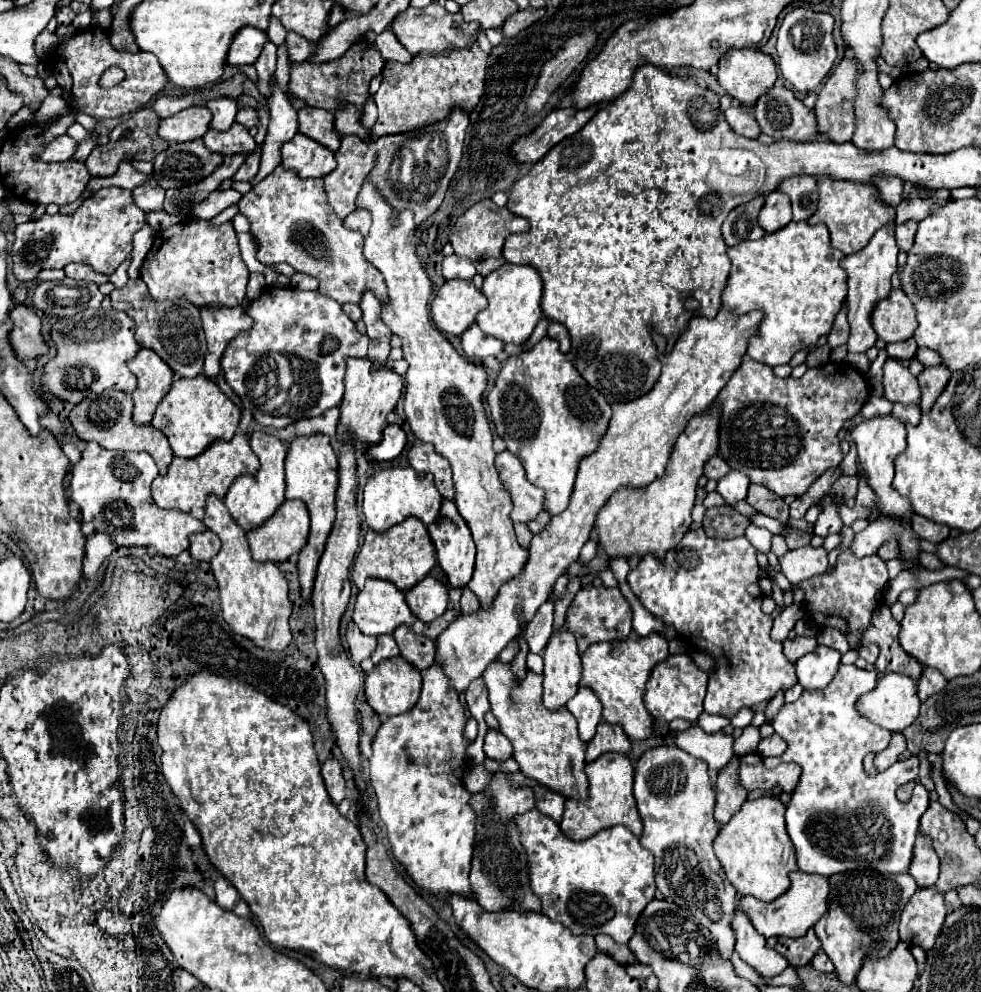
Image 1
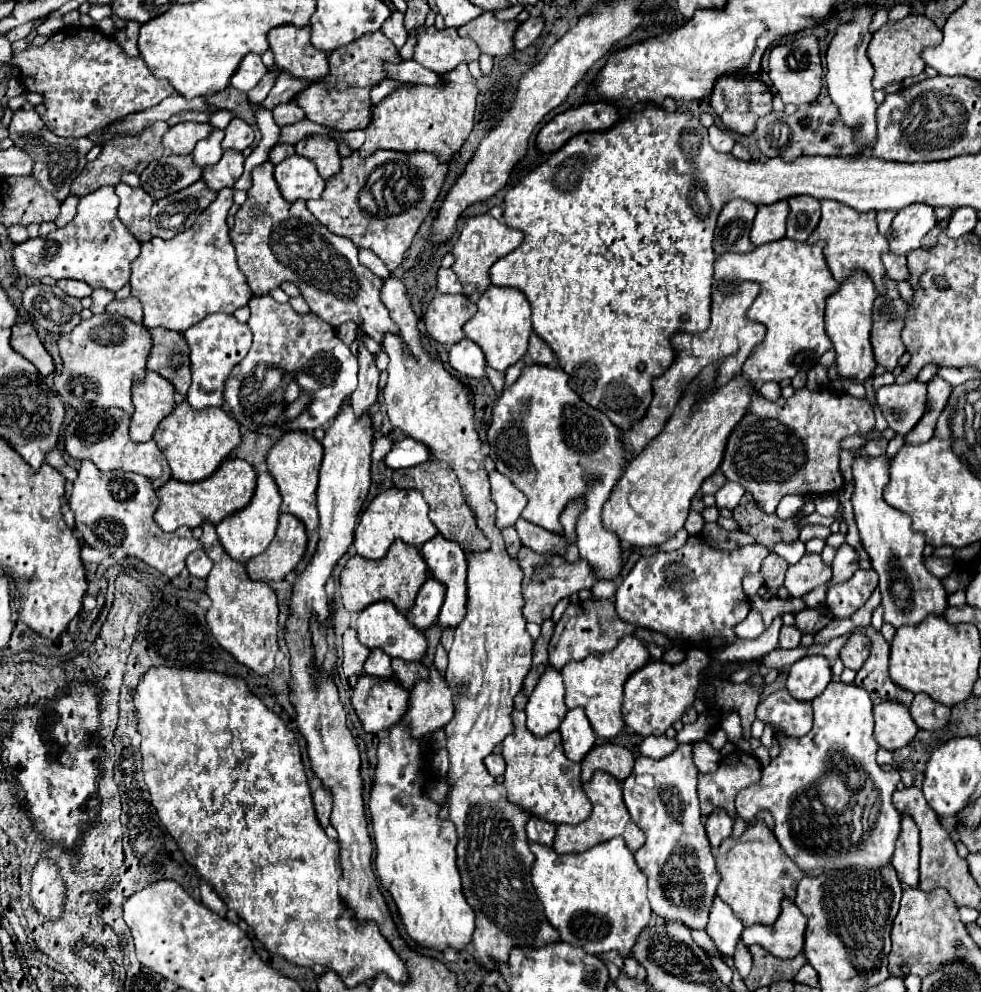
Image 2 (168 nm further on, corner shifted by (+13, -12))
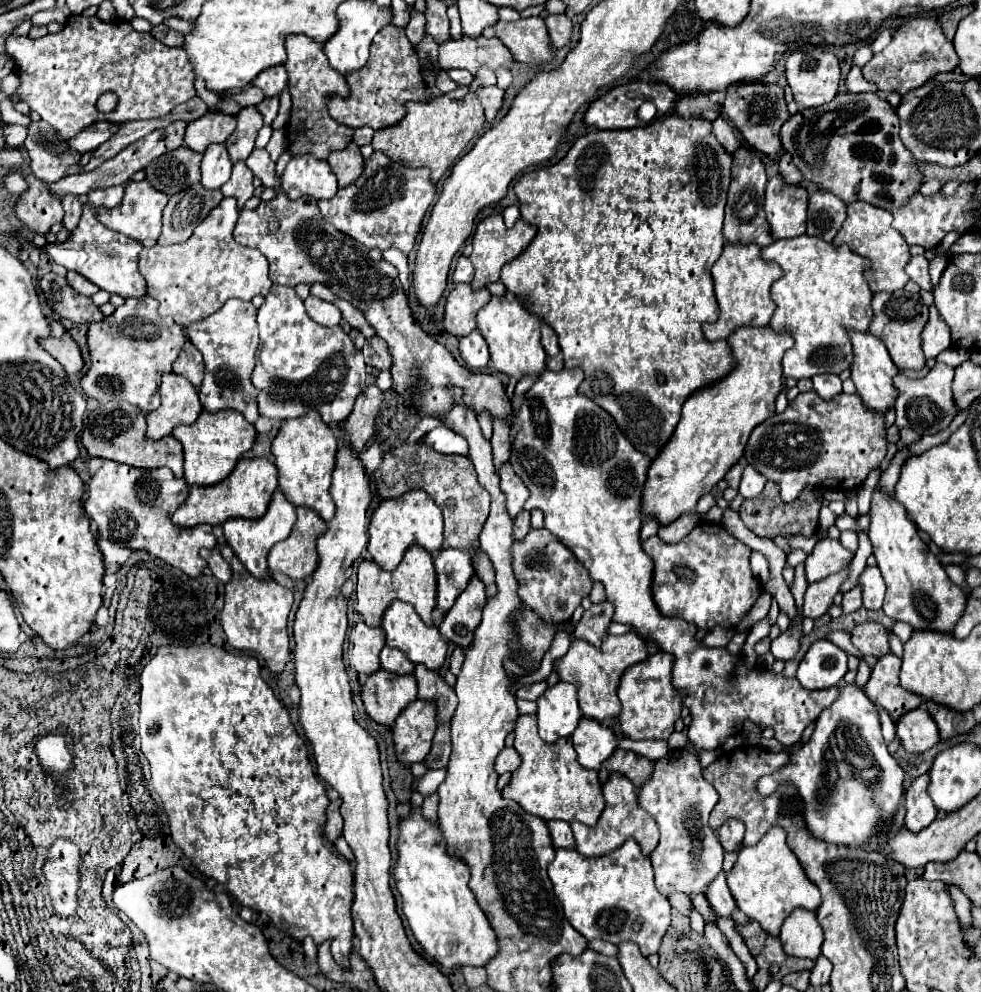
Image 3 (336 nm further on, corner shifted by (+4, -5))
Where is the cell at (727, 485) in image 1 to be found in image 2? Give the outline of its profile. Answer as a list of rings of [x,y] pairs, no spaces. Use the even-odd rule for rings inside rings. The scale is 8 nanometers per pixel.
[[[726,483],[724,487],[720,487],[718,491],[716,491],[716,507],[718,509],[734,509],[738,503],[740,503],[740,497],[744,495],[744,489],[742,489],[742,485],[738,485],[738,483]]]

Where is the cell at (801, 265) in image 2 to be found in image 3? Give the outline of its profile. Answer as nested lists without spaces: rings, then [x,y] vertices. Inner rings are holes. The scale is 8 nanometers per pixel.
[[[797,236],[775,240],[763,248],[765,260],[773,260],[783,268],[783,278],[771,286],[771,300],[777,310],[770,321],[774,330],[787,330],[793,334],[795,344],[783,356],[783,374],[813,378],[817,374],[841,374],[851,368],[853,346],[849,330],[867,330],[873,318],[871,298],[865,270],[871,268],[869,260],[851,252],[849,246],[827,244],[821,238]]]

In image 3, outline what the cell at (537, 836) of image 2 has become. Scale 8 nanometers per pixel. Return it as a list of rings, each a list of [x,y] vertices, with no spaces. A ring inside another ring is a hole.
[[[555,820],[555,822],[547,822],[549,830],[551,830],[551,838],[553,838],[553,846],[555,848],[575,848],[575,838],[573,838],[573,830],[571,824]]]

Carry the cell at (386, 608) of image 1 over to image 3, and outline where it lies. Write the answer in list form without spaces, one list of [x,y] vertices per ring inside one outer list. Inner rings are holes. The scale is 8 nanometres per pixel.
[[[393,602],[387,608],[387,614],[385,614],[381,626],[387,634],[387,646],[401,650],[413,664],[425,664],[429,670],[439,670],[445,664],[447,642],[439,634],[437,626],[427,626],[419,618],[419,614],[415,614],[413,606],[407,606],[405,602]]]

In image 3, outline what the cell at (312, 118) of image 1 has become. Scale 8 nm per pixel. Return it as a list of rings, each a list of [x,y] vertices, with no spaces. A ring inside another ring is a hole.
[[[351,142],[351,146],[347,150],[331,154],[331,158],[327,158],[327,162],[339,180],[339,188],[345,188],[361,176],[365,158],[361,156],[359,146],[355,142]]]

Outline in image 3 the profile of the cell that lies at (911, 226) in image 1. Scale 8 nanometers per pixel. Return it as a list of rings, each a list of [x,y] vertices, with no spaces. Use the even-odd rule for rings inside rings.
[[[913,256],[911,262],[905,266],[909,278],[917,282],[923,290],[931,292],[931,278],[929,278],[929,260],[923,256]]]

